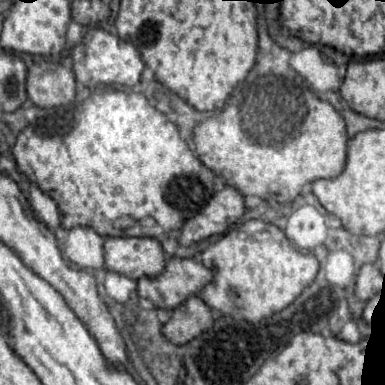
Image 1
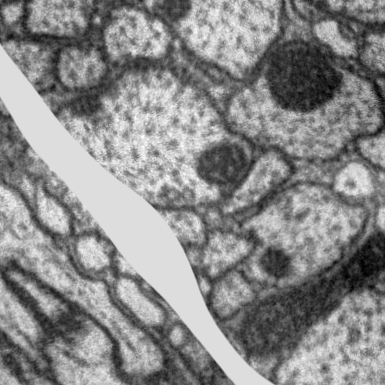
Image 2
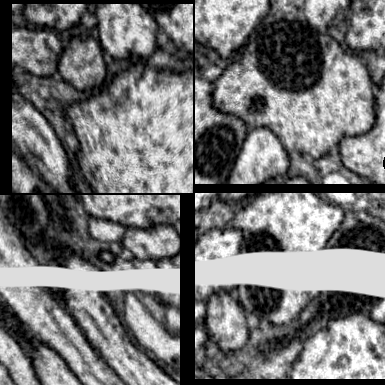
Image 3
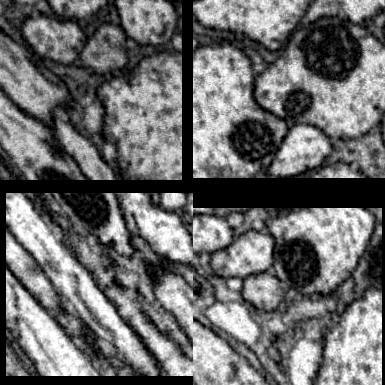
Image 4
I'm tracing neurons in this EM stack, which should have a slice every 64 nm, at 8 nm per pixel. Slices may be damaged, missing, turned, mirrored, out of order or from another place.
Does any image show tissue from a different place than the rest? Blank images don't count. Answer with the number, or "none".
none

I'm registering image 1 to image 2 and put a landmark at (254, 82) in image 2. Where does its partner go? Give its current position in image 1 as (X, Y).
(223, 114)

